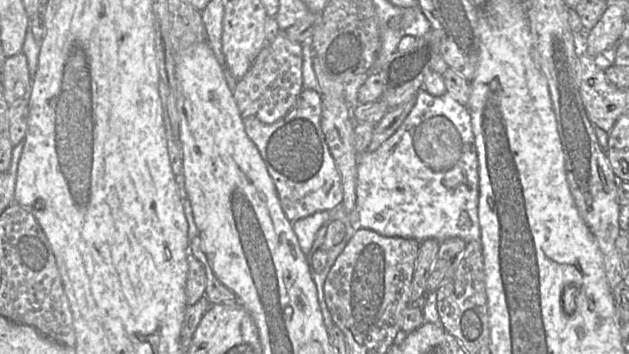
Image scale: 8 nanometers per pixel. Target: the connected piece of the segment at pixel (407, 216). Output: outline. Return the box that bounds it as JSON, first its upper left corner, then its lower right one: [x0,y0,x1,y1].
[356,89,481,243]

